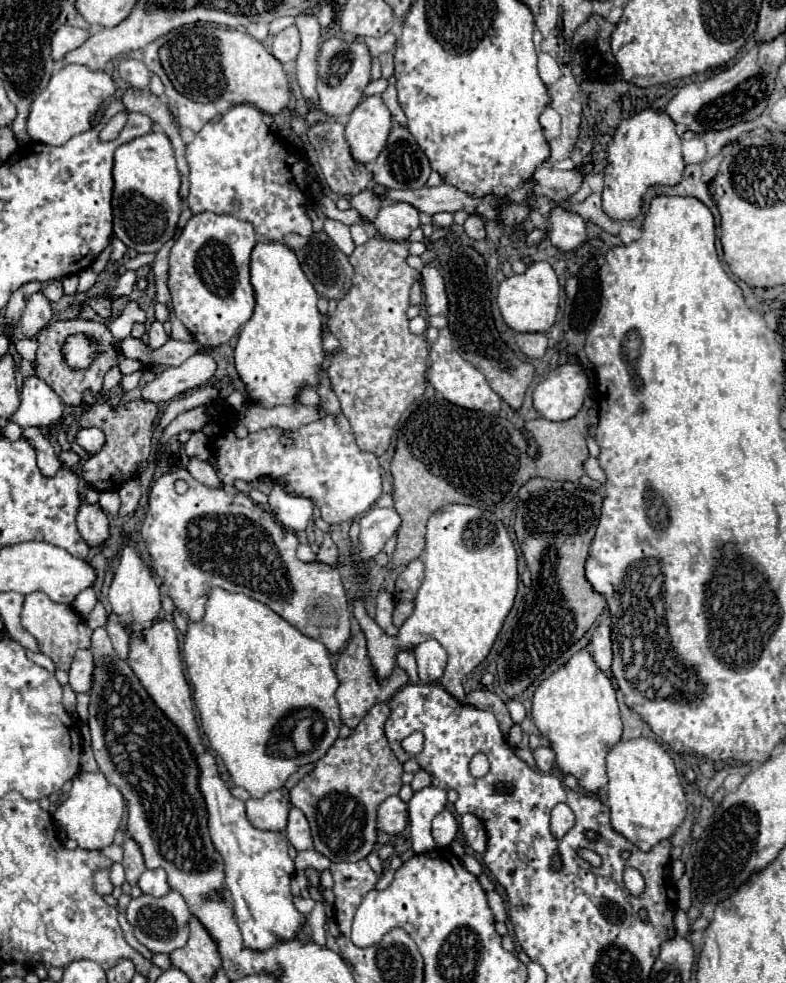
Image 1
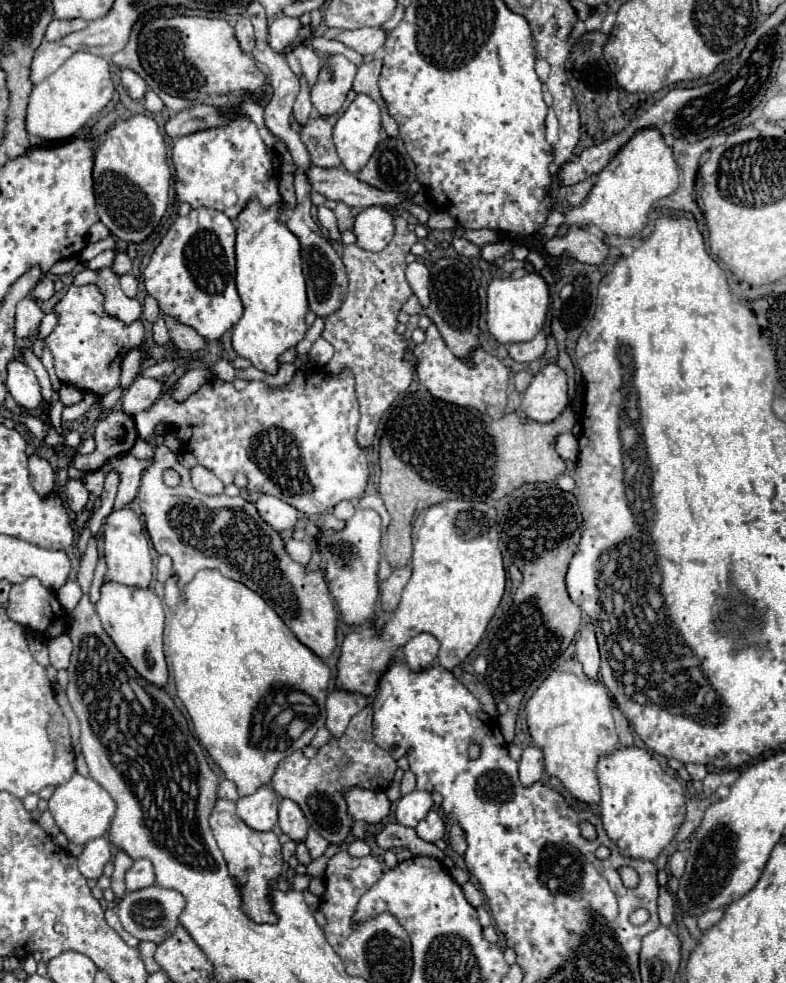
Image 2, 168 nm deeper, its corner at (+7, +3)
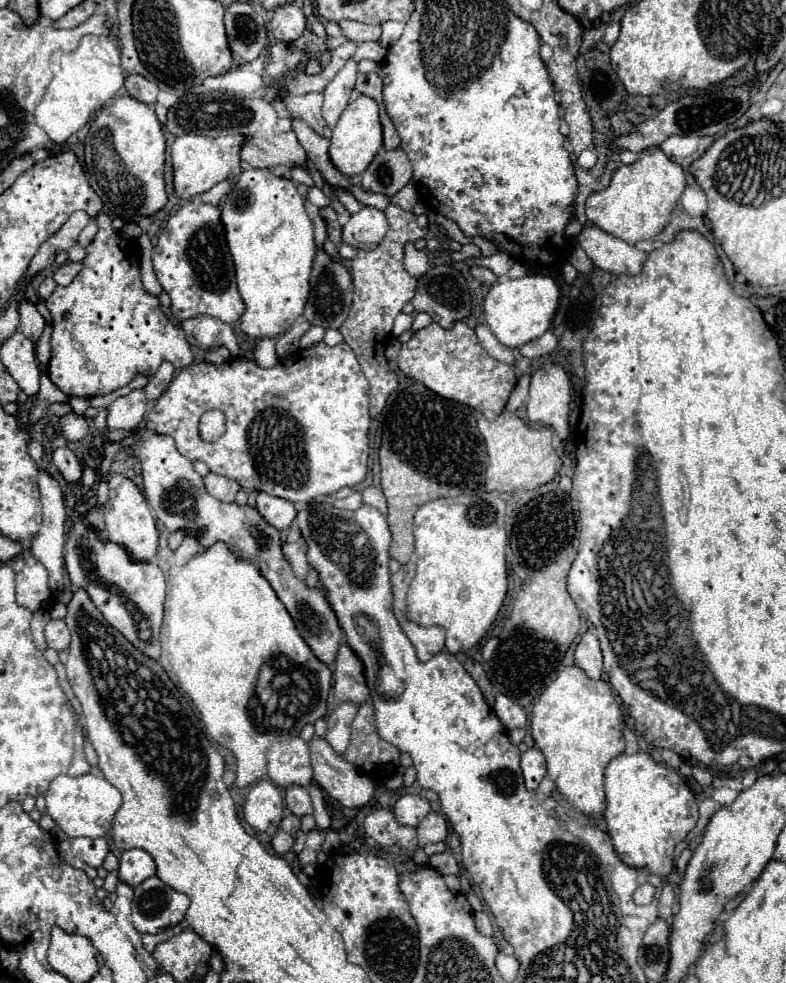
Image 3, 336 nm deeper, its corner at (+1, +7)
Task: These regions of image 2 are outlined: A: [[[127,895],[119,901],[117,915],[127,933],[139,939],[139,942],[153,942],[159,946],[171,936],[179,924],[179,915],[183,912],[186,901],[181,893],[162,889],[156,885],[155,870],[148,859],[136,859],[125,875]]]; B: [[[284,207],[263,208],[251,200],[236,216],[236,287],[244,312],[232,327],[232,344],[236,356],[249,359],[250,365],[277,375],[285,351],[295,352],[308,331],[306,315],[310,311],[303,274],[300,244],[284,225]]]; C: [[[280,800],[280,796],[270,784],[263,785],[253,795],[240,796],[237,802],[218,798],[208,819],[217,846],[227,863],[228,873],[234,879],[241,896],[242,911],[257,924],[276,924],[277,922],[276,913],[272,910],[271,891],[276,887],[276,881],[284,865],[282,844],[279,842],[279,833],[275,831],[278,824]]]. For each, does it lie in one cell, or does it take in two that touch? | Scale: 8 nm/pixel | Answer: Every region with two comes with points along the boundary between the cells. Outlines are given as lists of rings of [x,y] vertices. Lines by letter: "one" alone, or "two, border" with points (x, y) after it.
A: two, border (155, 885), (151, 884), (128, 892)
B: one
C: two, border (236, 802), (235, 812), (248, 826), (262, 831), (274, 830)

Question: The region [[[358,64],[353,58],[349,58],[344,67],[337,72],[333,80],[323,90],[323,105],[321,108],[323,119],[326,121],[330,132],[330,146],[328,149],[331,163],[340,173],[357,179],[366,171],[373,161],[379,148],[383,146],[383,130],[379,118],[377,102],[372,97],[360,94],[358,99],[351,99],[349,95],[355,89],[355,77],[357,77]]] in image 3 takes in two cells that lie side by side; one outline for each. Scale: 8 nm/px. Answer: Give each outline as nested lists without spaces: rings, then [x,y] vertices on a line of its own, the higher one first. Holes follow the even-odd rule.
[[[349,58],[344,67],[337,72],[333,80],[323,90],[323,105],[321,108],[323,119],[326,121],[328,130],[333,130],[339,116],[347,107],[349,95],[355,89],[355,77],[357,77],[358,64],[353,58]]]
[[[360,94],[358,99],[351,99],[347,104],[333,130],[330,130],[330,146],[328,149],[331,163],[340,173],[357,179],[366,171],[379,148],[383,146],[383,130],[379,118],[377,102],[372,97]]]

